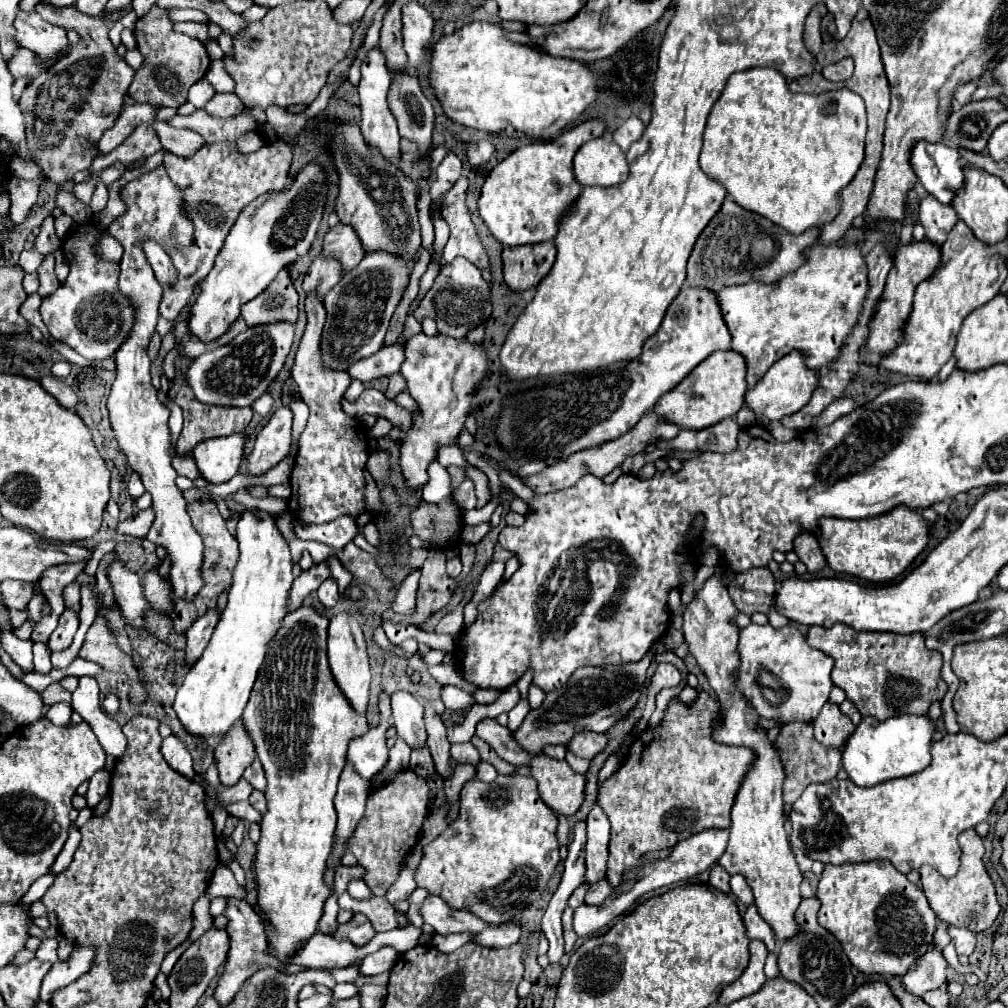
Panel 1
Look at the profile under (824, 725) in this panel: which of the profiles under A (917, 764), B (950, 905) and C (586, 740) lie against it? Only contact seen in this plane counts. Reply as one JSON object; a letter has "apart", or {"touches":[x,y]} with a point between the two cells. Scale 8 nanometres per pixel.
{"A":{"touches":[847,738]},"B":"apart","C":"apart"}

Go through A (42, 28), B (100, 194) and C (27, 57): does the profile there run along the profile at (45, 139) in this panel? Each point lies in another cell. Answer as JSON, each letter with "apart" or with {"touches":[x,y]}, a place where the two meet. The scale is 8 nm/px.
{"A":{"touches":[47,20]},"B":"apart","C":{"touches":[41,73]}}

